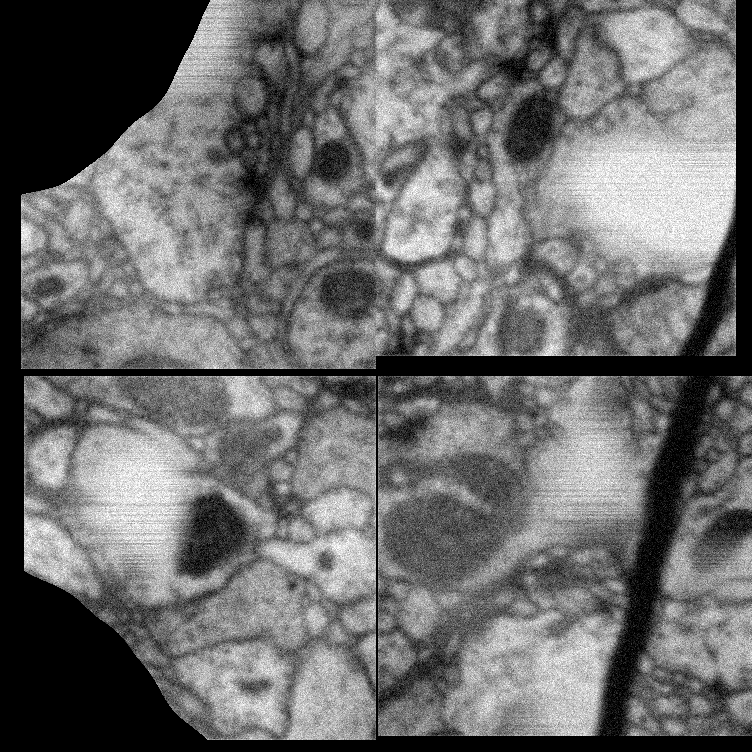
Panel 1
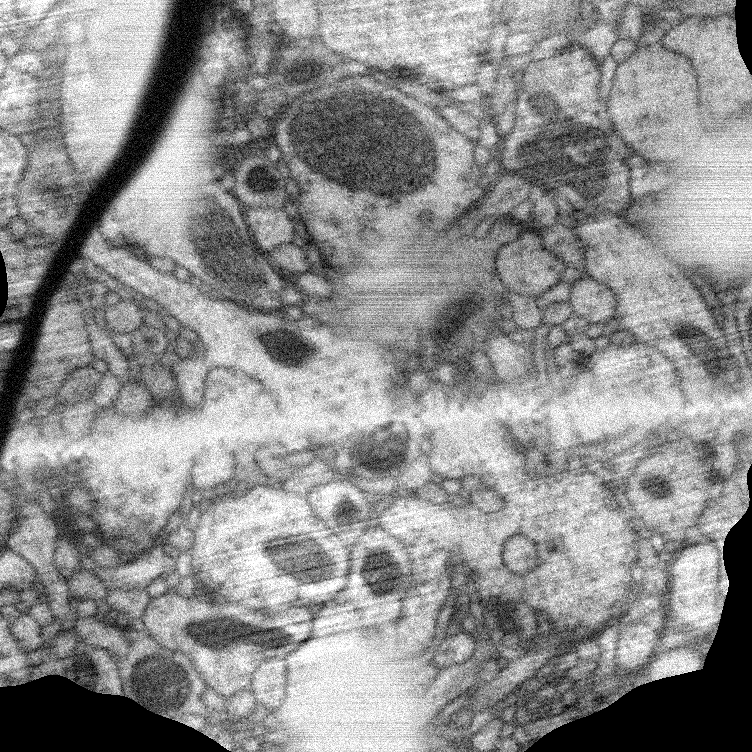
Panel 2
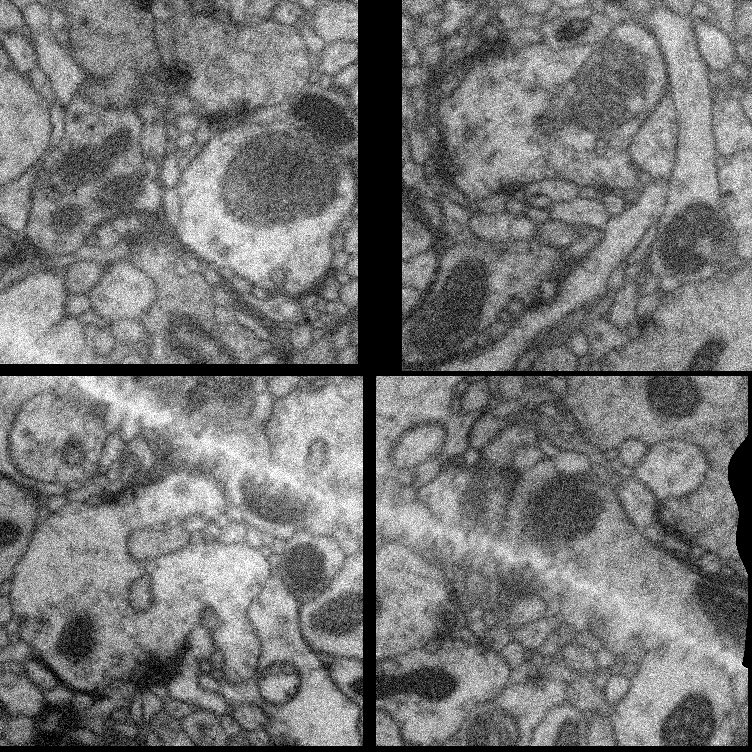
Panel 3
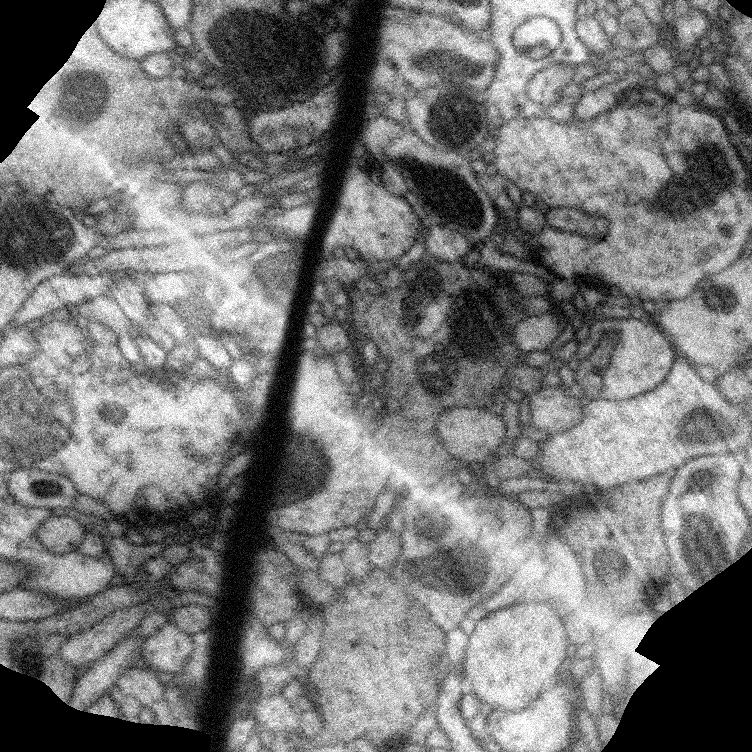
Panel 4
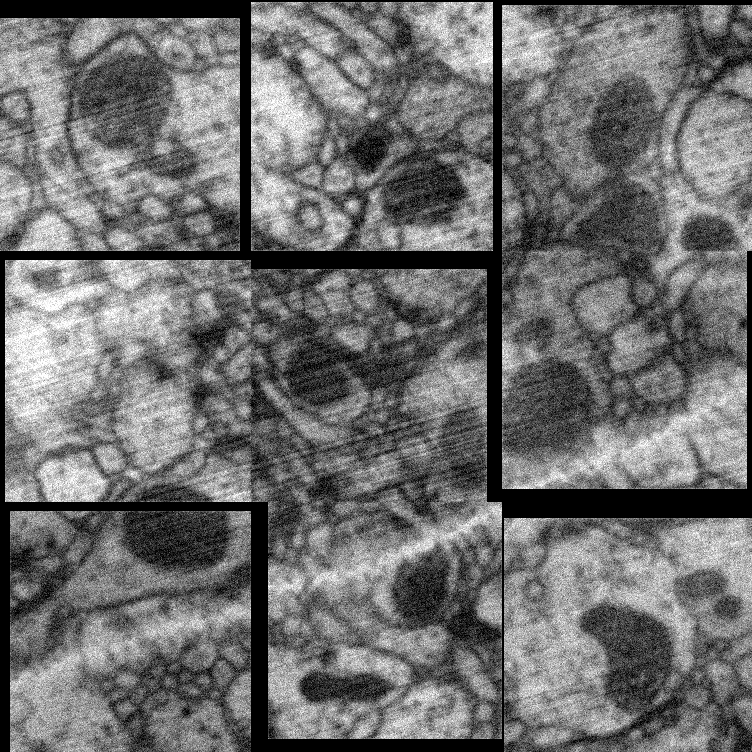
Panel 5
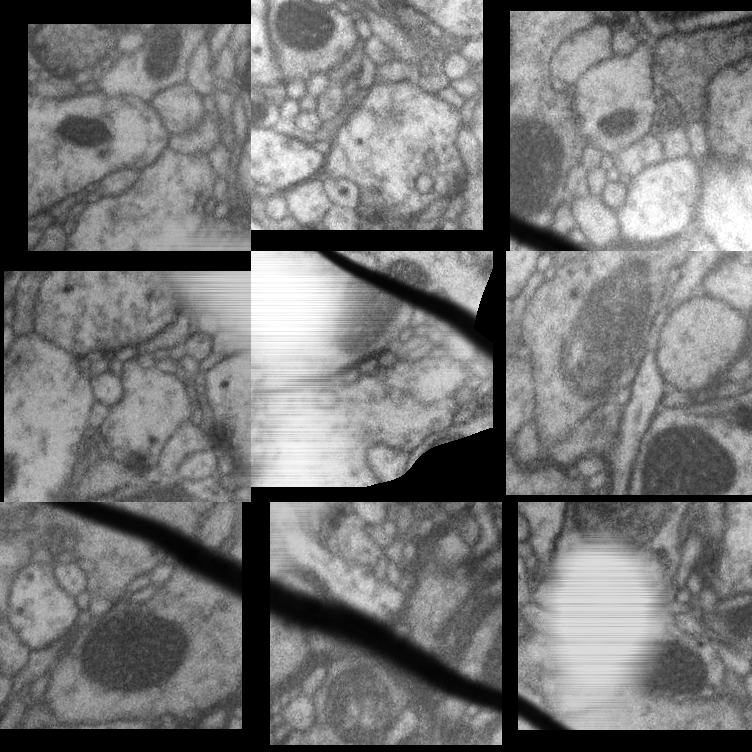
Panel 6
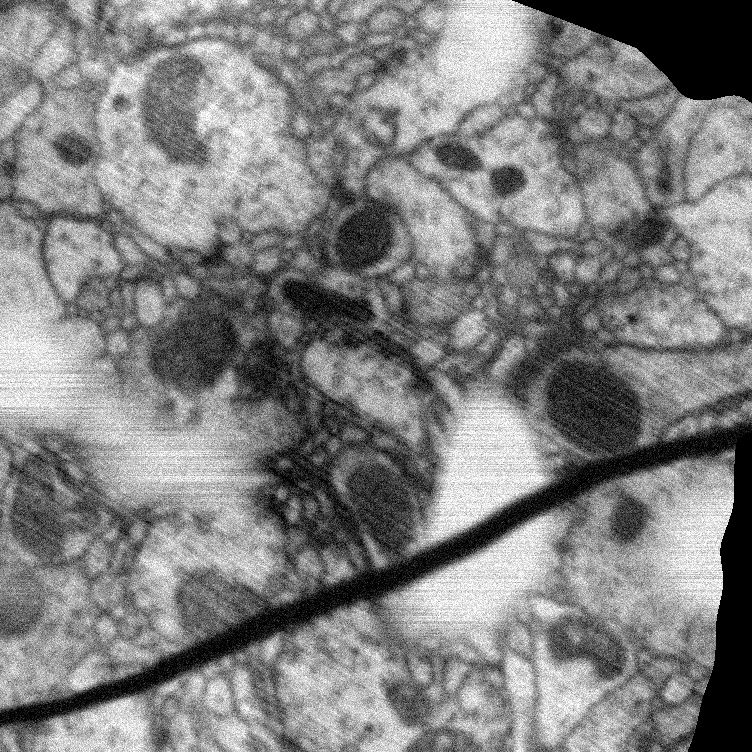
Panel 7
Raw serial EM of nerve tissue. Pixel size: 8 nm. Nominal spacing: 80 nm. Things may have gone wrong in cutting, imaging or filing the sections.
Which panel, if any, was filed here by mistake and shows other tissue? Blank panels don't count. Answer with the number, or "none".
none

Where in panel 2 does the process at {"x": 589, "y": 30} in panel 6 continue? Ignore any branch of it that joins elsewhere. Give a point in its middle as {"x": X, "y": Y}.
{"x": 525, "y": 267}

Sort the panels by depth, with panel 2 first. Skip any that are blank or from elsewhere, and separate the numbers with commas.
2, 3, 4, 7, 5, 1, 6

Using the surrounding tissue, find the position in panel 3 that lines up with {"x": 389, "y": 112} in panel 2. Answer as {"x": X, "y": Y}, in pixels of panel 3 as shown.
{"x": 256, "y": 150}

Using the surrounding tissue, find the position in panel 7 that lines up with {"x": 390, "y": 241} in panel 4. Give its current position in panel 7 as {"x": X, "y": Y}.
{"x": 312, "y": 373}

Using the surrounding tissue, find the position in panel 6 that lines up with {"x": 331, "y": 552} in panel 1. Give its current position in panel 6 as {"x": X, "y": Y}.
{"x": 615, "y": 79}

